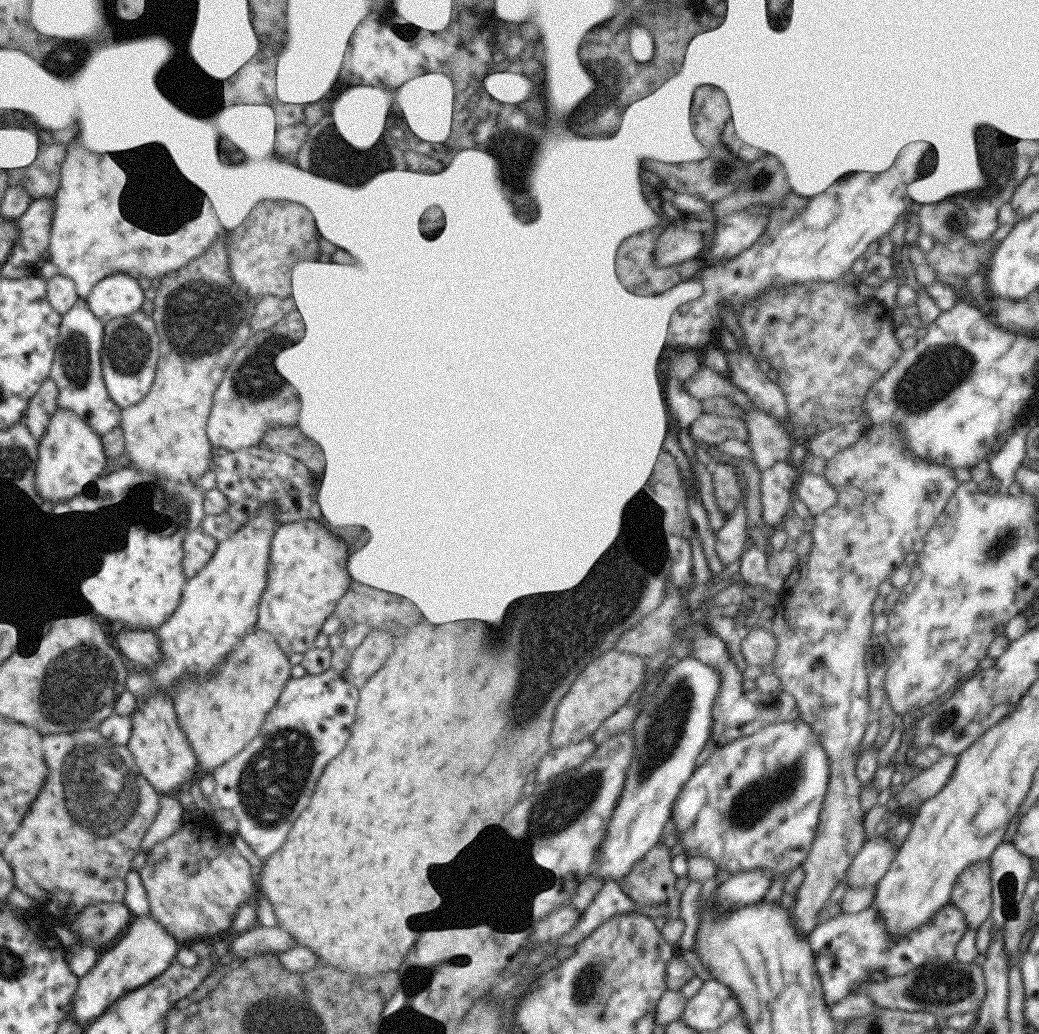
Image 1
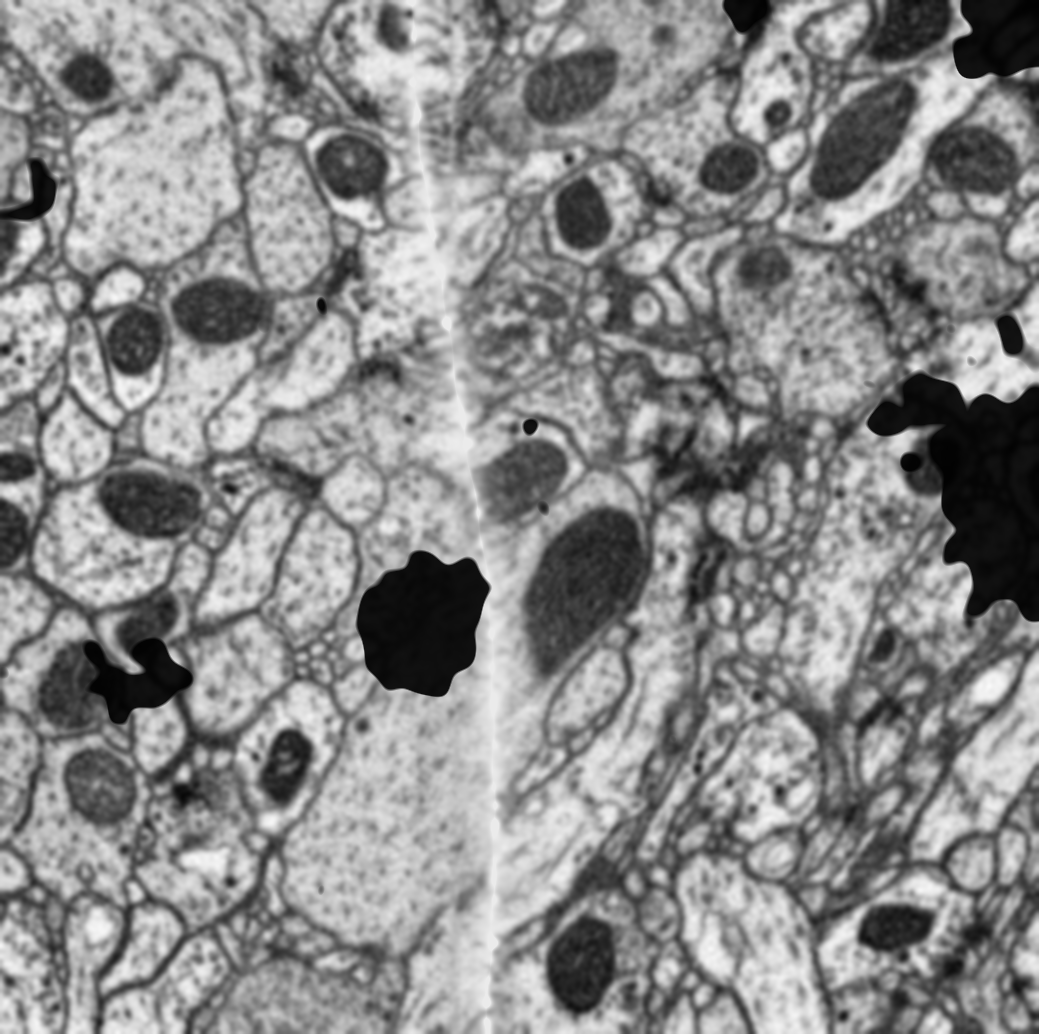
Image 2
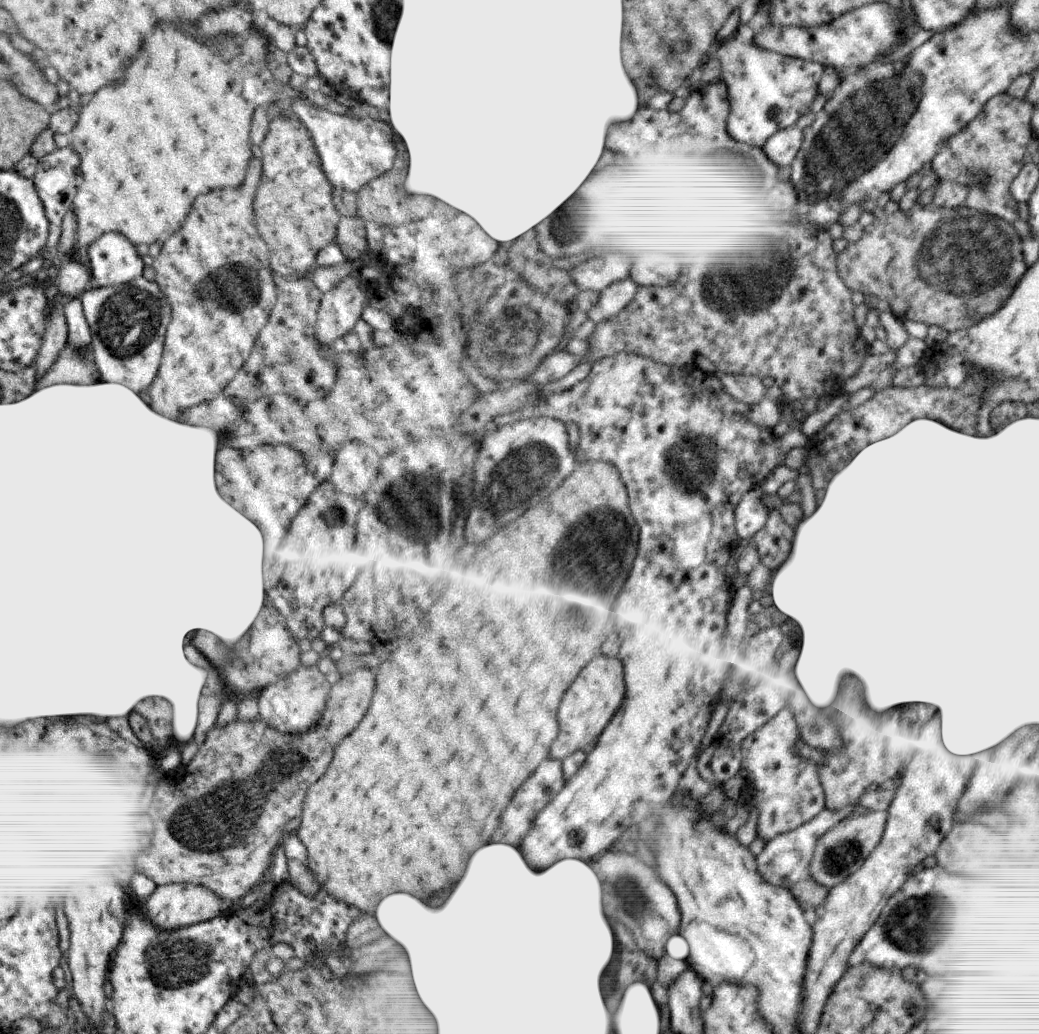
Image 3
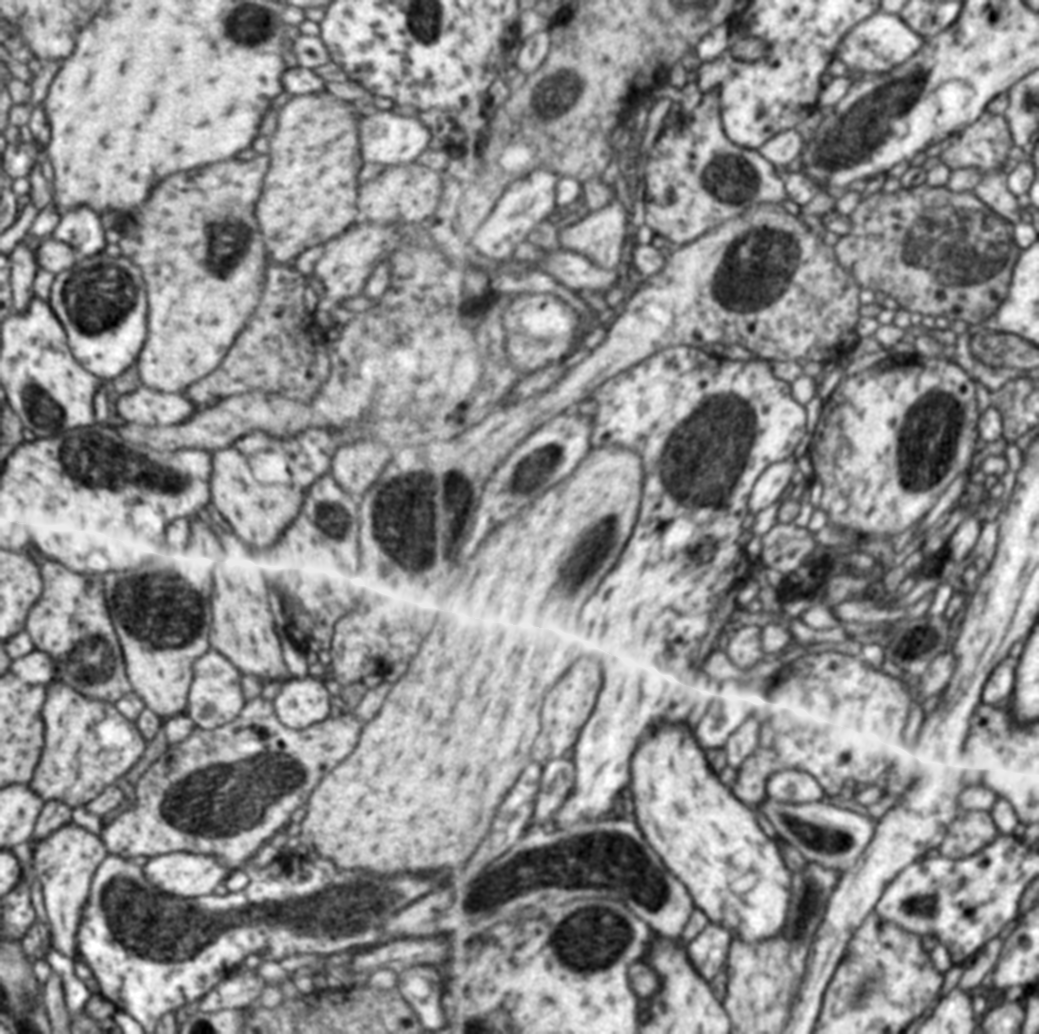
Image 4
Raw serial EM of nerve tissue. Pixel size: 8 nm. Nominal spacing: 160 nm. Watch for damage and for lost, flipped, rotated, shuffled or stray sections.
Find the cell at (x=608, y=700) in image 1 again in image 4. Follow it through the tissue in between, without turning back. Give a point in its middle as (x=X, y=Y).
(x=569, y=707)

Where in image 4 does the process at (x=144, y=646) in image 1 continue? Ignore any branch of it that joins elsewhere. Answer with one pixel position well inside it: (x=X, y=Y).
(x=216, y=697)

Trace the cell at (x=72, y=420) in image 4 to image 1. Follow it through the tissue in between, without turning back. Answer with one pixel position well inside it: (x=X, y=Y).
(x=71, y=454)

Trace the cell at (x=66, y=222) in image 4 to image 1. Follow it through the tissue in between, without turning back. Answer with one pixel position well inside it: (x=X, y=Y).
(x=114, y=297)

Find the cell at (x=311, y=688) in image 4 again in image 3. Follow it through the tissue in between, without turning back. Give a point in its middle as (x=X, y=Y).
(x=297, y=702)

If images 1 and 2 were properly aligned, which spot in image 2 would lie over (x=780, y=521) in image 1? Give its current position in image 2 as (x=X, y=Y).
(x=780, y=514)

